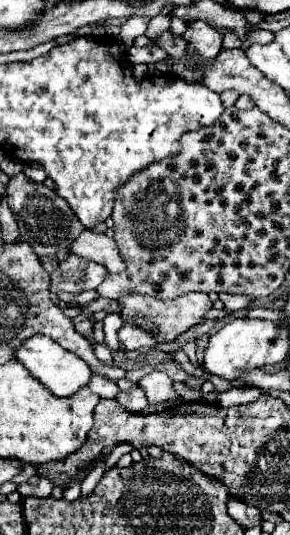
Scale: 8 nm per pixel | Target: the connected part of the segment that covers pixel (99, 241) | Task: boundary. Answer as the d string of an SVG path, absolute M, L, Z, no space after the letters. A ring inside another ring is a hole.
M87 229L71 245L71 253L79 255L83 259L91 259L95 263L105 265L109 275L117 275L117 273L125 271L125 261L121 259L115 241L111 237L107 237L107 235L93 233L93 231Z

